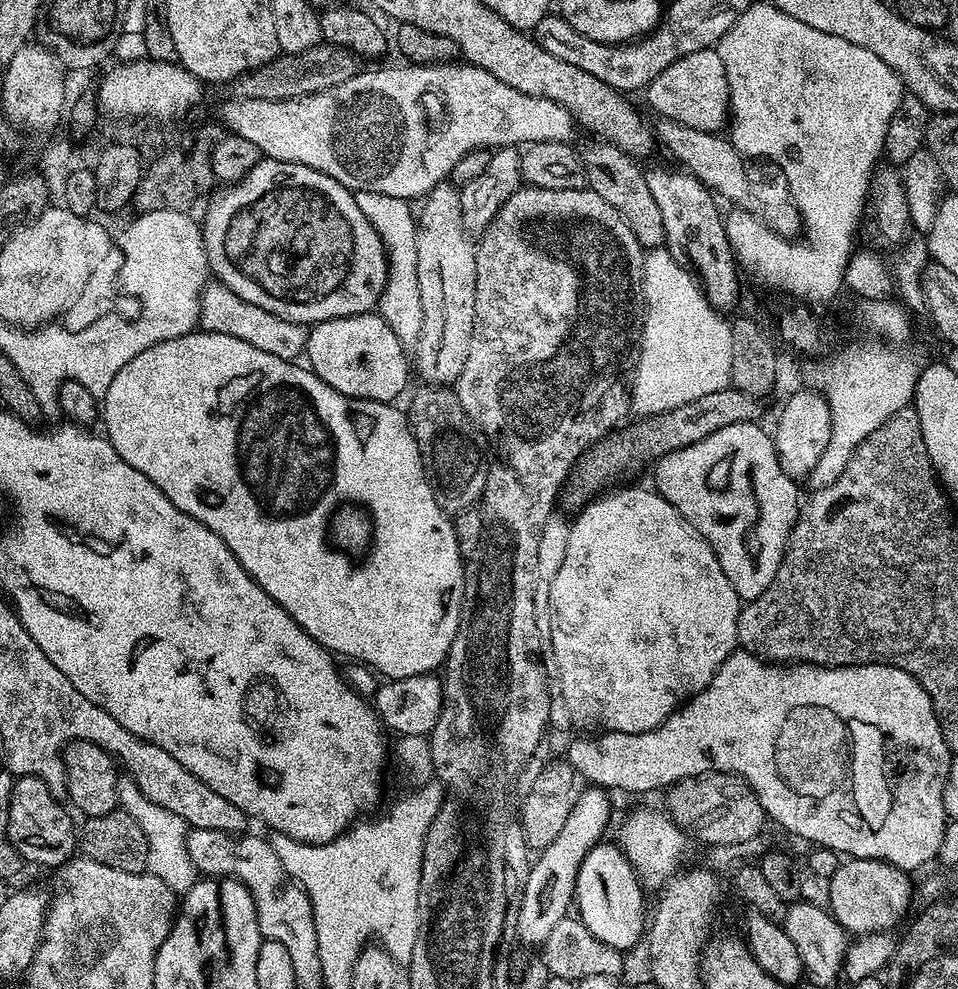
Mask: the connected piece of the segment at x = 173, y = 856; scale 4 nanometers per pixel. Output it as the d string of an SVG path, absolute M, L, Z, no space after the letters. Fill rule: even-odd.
M130 778L121 779L117 783L116 798L123 812L130 814L130 818L134 818L138 826L142 826L142 834L146 834L147 871L153 876L162 878L162 882L166 882L166 886L170 886L170 890L177 894L183 894L192 889L198 879L198 873L196 867L190 862L190 854L184 845L186 835L184 820L178 818L178 814L172 814L170 810L150 802L150 798L146 798L146 794L142 794L142 790Z

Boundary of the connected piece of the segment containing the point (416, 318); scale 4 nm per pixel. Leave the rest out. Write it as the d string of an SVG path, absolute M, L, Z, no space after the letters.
M402 198L389 200L356 200L358 210L366 214L366 222L378 230L388 253L388 281L380 295L378 314L398 334L405 346L414 346L422 334L422 298L418 290L418 238L416 237L417 213L409 201Z

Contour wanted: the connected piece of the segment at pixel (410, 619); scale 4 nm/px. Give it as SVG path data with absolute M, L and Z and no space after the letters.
M193 330L187 332L185 336L170 338L166 342L158 342L158 346L150 346L150 350L142 350L142 354L138 354L138 358L130 358L130 362L126 362L126 366L122 366L122 370L118 370L118 374L114 374L114 382L110 382L110 390L106 390L102 397L102 424L104 420L105 430L103 429L103 431L106 433L106 438L114 446L114 450L118 450L120 457L126 462L130 462L130 466L134 466L134 470L146 474L146 478L150 478L150 482L154 482L154 486L158 486L158 490L162 490L162 494L166 494L166 498L170 498L170 502L174 502L174 506L178 506L178 510L190 514L190 518L202 522L202 526L206 526L211 532L218 534L218 538L222 538L222 542L226 542L226 546L232 551L234 558L238 558L238 562L244 567L246 574L250 574L250 578L254 578L254 582L258 582L258 586L262 586L262 590L266 590L266 594L270 594L270 598L274 598L274 602L278 602L278 606L282 606L282 610L286 610L286 614L290 614L290 618L294 618L294 622L298 622L298 626L302 626L302 630L306 630L306 634L310 634L310 638L314 638L323 648L328 649L337 657L349 656L347 658L349 661L366 664L381 677L396 680L410 678L412 675L435 673L447 660L448 651L460 625L460 606L464 599L464 570L466 567L466 560L460 551L456 531L452 525L453 517L438 506L428 476L424 473L424 463L420 457L418 442L414 438L412 427L408 425L408 417L401 409L399 412L395 408L396 406L395 403L383 400L350 398L346 394L334 390L326 382L322 382L322 378L315 376L312 369L303 363L274 358L274 354L266 354L266 350L258 350L258 346L250 346L250 342L242 342L242 338L230 338L230 334Z

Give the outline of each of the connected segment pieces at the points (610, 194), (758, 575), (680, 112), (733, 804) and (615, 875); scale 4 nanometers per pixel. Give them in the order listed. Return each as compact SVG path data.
M600 142L584 150L584 172L587 174L587 187L598 194L604 202L614 206L618 214L630 226L640 246L644 249L661 247L664 240L662 227L662 214L659 213L658 204L654 201L650 192L650 186L646 183L645 171L633 157L627 152L614 147L607 142Z
M756 422L725 426L722 430L714 430L710 438L702 438L702 442L694 442L682 450L667 452L655 461L655 491L666 498L666 502L670 502L674 510L678 510L678 514L682 514L682 518L686 518L686 522L690 522L696 533L712 547L726 578L730 578L730 586L734 586L744 602L758 598L758 594L774 582L774 574L778 574L784 548L802 507L797 481L790 479L786 470L782 470L776 441L760 426Z
M715 47L686 54L666 66L666 70L648 84L646 95L657 117L682 122L682 126L690 126L694 130L719 133L720 127L723 124L725 127L730 120L726 66L722 66L722 58L718 58Z
M707 772L691 776L685 780L679 780L667 789L668 810L670 819L694 841L701 840L707 846L723 845L728 843L746 842L747 839L754 839L765 830L766 817L758 798L752 793L752 787L746 781L741 780L735 774L727 772Z
M601 842L594 845L586 854L578 870L574 908L578 918L606 946L617 948L627 953L636 943L641 943L646 932L646 912L644 916L645 889L640 883L637 872L625 856L623 850L615 843Z

